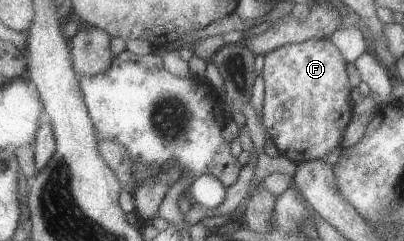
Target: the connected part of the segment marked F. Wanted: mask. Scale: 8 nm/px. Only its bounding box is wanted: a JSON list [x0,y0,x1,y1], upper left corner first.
[262,39,353,161]

